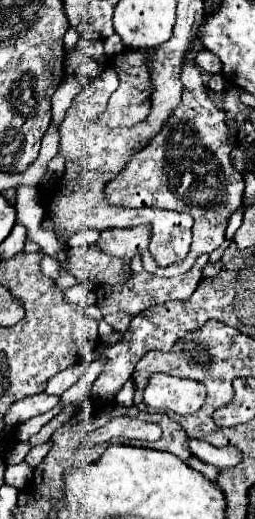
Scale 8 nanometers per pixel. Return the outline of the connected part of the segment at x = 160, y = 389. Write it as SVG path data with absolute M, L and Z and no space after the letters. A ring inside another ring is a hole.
M153 374L145 390L145 404L157 410L171 410L177 414L193 414L205 402L205 386L201 382L173 378L167 374Z

